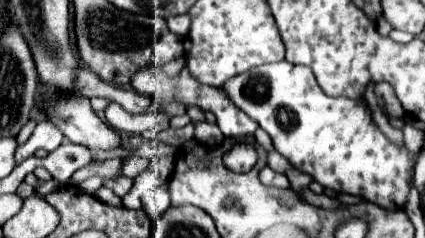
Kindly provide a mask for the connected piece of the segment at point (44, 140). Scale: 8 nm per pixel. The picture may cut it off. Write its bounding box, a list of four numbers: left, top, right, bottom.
[16,121,64,163]

